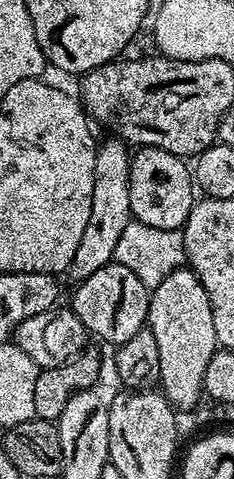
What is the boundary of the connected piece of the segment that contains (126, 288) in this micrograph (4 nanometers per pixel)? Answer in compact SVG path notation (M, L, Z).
M110 264L106 267L98 267L90 279L79 282L72 293L70 308L76 313L78 319L85 325L87 332L94 338L101 337L109 341L112 347L126 343L138 331L145 328L148 320L148 298L150 291L130 271L130 267L122 267L118 264Z

